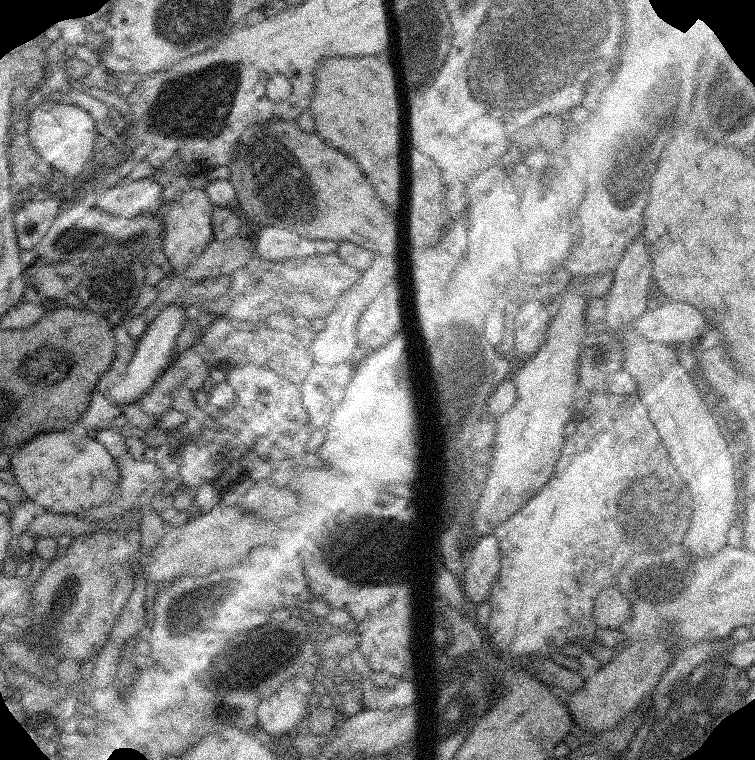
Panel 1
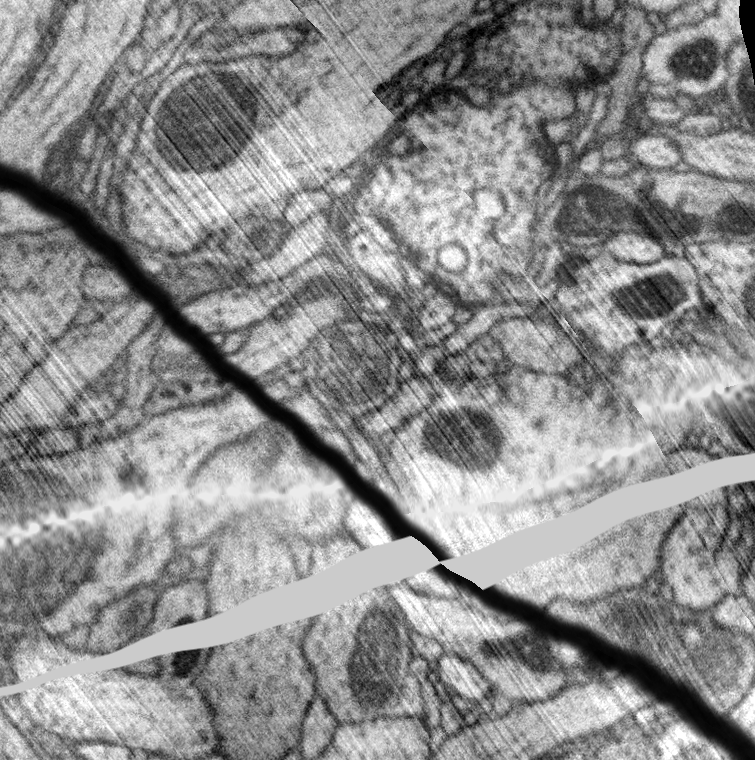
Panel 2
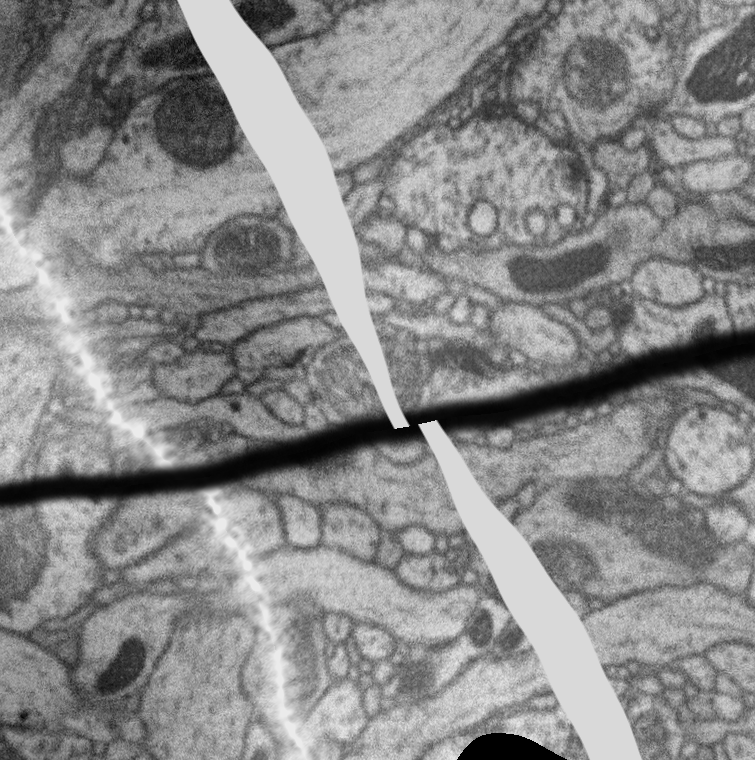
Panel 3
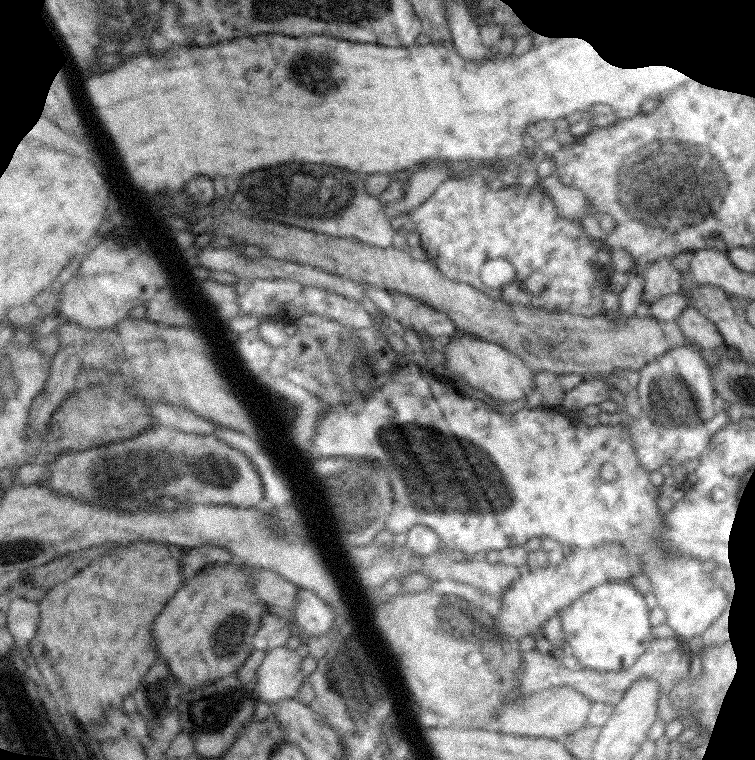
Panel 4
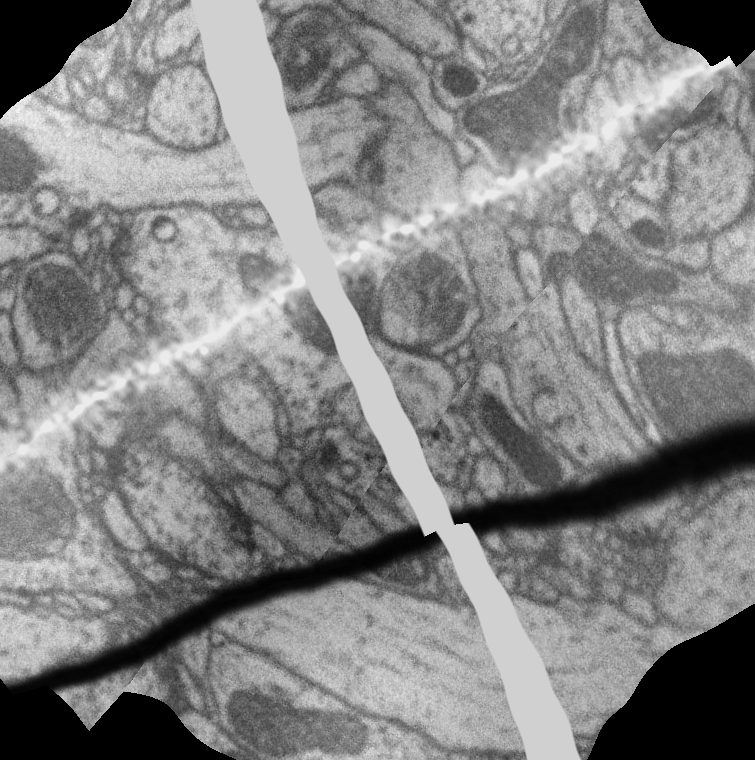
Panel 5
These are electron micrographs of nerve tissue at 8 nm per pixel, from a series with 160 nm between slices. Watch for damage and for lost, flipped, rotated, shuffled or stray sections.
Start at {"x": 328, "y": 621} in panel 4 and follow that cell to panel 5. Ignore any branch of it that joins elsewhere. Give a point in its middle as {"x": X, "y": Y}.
{"x": 582, "y": 204}

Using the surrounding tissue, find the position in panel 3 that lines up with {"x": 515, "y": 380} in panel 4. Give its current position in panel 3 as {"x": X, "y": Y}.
{"x": 529, "y": 325}

